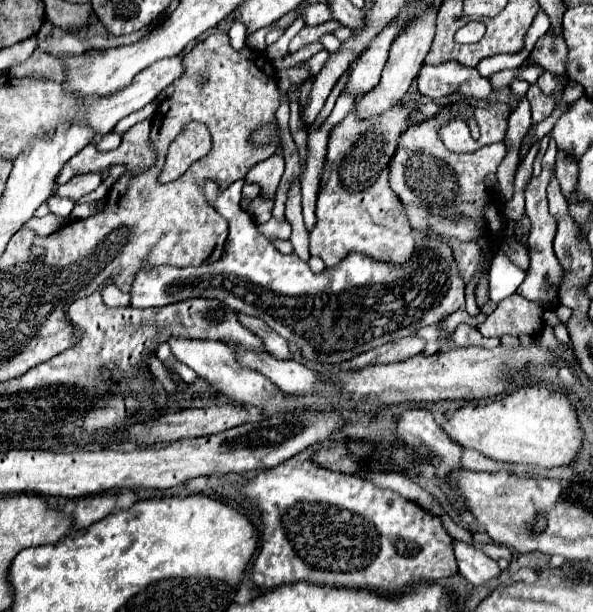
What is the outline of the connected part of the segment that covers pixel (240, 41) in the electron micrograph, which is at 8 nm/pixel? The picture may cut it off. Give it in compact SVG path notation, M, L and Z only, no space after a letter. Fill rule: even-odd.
M240 19L232 21L232 27L230 27L228 35L230 35L230 41L234 43L236 49L242 49L246 45L246 29L244 29L244 25L242 25Z

